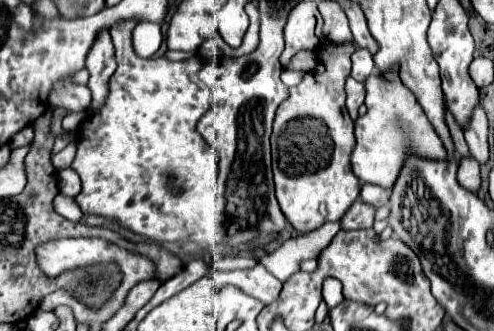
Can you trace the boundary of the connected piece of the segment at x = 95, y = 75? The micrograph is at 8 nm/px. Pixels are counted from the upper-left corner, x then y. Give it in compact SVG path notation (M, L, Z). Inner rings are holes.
M102 30L94 40L94 46L86 56L86 70L90 72L88 88L92 90L92 112L94 112L98 110L98 106L102 106L102 100L106 100L108 78L116 70L112 36L108 30Z

